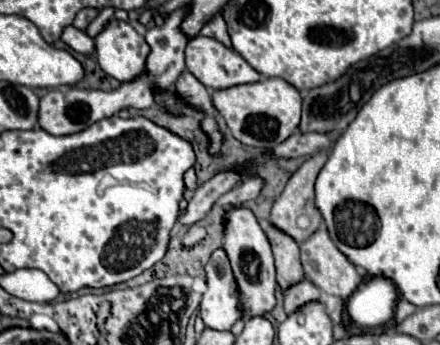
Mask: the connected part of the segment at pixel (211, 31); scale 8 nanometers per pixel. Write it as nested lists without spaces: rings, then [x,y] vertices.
[[[215,16],[215,18],[201,30],[201,34],[203,34],[203,36],[209,36],[209,38],[217,38],[223,46],[231,48],[231,38],[229,38],[229,34],[227,34],[227,24],[225,24],[225,20],[223,20],[221,16]]]

